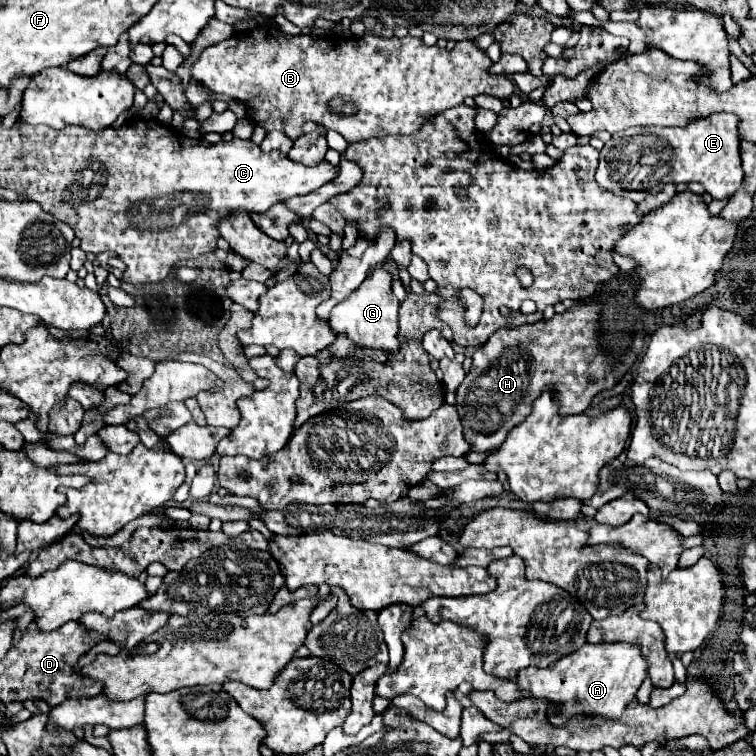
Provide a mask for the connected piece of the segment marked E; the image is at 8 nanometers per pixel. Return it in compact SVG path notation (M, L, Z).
M713 113L705 119L689 121L685 127L665 127L661 131L653 131L647 135L637 133L633 137L623 137L623 133L617 133L599 151L599 167L595 173L595 181L607 191L613 191L615 195L627 197L635 203L641 203L649 193L661 191L665 183L673 183L673 185L701 183L713 199L727 199L741 187L741 179L743 179L737 123L739 119L733 113Z

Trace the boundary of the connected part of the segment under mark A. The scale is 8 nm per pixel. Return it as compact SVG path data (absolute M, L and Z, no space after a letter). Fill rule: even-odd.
M605 643L577 649L575 653L559 659L545 669L519 671L515 683L519 689L529 691L535 699L547 699L549 725L565 727L569 719L577 715L601 715L605 719L617 719L623 715L627 703L635 697L647 675L647 663L641 651L629 643Z

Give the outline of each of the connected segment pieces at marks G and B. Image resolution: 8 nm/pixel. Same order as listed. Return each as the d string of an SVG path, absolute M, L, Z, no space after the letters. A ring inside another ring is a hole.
M375 269L367 275L365 283L355 291L357 299L353 299L353 293L343 303L335 305L329 317L329 325L335 335L345 335L353 345L359 345L361 349L373 349L373 351L385 351L389 355L397 353L397 311L399 301L391 291L391 275L385 269Z
M271 23L269 27L235 33L227 41L207 47L195 61L191 73L213 93L223 93L241 101L255 127L263 127L267 131L279 129L295 141L303 135L303 125L307 121L315 121L341 133L349 143L353 143L383 135L413 135L423 127L425 119L461 105L465 97L487 94L507 99L513 95L513 81L505 75L489 75L491 65L491 59L477 49L473 41L459 41L453 51L437 45L427 47L421 39L411 35L403 39L383 39L371 31L363 37L325 37L315 41L309 35L297 35L293 39L293 35L279 31ZM349 79L357 79L357 91L349 87Z

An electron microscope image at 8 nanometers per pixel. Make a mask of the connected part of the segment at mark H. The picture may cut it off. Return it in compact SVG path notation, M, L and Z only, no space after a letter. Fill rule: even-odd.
M583 305L567 309L561 315L553 315L549 321L499 329L493 333L473 355L473 367L479 367L477 387L461 383L455 393L455 407L463 421L463 435L471 445L471 451L489 453L499 449L509 431L529 415L531 403L545 389L553 391L553 399L559 403L559 415L583 413L599 391L611 389L617 379L629 371L643 349L641 337L645 331L637 325L635 341L627 355L617 367L611 367L613 361L601 349L597 329L599 305Z

